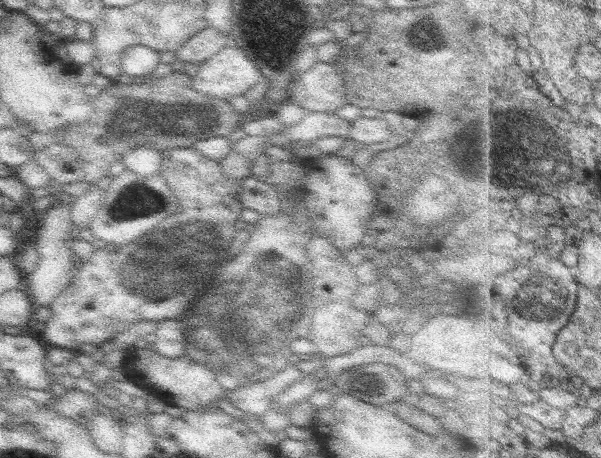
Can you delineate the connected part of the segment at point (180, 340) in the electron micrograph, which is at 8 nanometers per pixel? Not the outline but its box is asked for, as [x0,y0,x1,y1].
[148,319,186,358]

